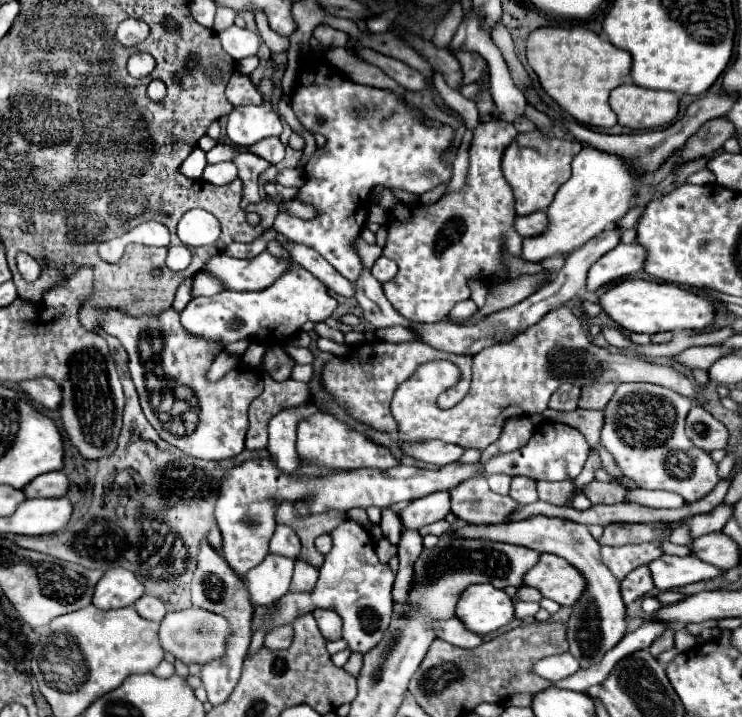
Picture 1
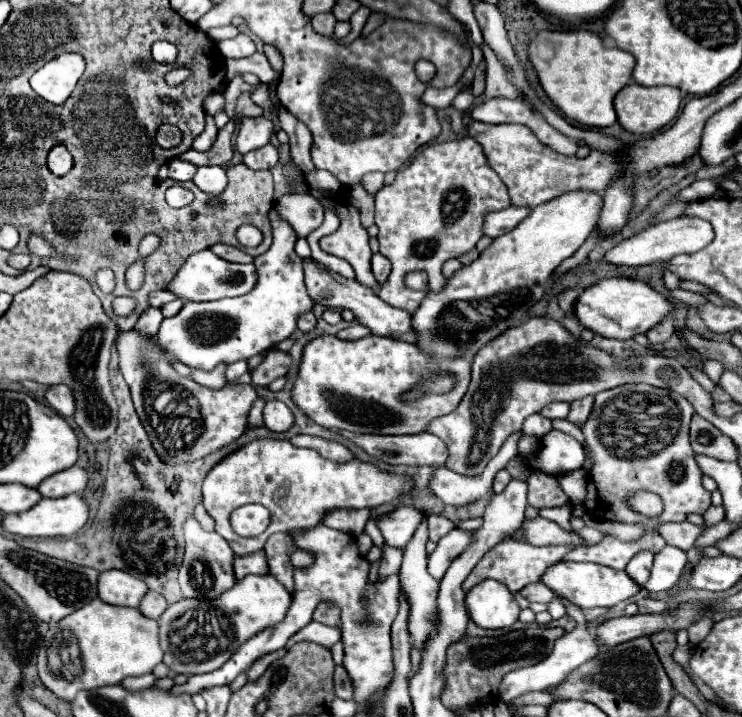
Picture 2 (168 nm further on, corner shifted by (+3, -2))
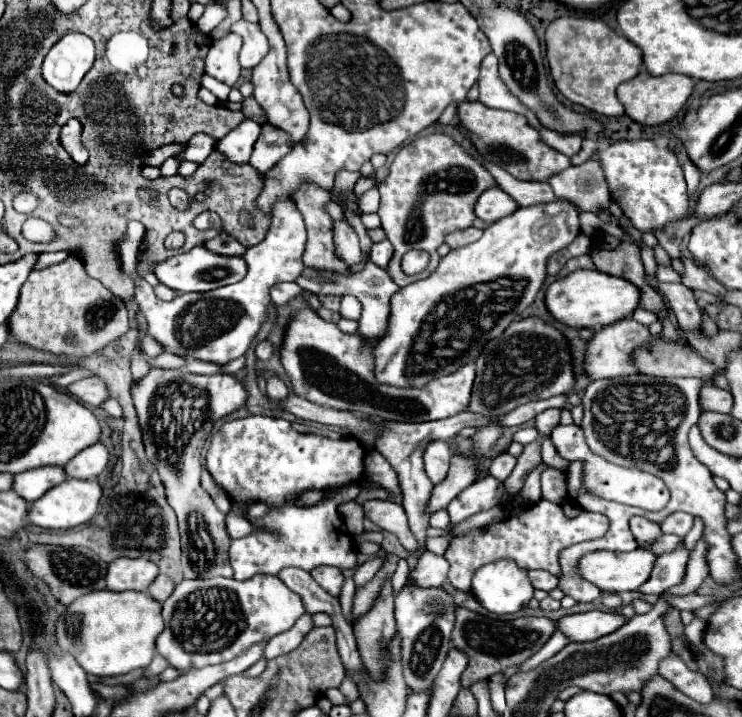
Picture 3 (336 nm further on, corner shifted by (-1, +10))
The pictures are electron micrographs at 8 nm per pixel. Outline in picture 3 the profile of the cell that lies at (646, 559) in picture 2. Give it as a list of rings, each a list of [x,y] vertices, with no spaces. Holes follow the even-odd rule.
[[[640,516],[630,520],[630,530],[632,530],[638,546],[644,550],[652,550],[652,544],[662,536],[662,530],[658,524],[652,524],[650,520],[644,520]]]

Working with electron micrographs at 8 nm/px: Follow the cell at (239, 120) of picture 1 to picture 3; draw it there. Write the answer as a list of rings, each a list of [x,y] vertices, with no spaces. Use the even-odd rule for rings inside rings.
[[[244,120],[228,136],[224,136],[222,140],[218,140],[216,150],[220,150],[234,164],[244,164],[244,162],[250,160],[252,146],[258,140],[260,132],[262,132],[262,126],[258,122]]]

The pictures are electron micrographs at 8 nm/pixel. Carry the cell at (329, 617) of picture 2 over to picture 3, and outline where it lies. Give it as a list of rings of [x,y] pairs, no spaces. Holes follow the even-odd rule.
[[[320,566],[320,568],[314,568],[312,572],[312,578],[334,598],[340,596],[340,590],[342,590],[342,584],[344,584],[344,576],[338,568],[332,568],[332,566]]]

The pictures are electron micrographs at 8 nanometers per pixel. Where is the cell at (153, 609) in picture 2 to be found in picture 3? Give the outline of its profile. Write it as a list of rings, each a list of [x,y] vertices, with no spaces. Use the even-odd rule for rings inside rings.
[[[158,574],[156,580],[148,586],[148,594],[158,602],[164,602],[172,594],[172,590],[174,590],[174,582],[164,574]]]

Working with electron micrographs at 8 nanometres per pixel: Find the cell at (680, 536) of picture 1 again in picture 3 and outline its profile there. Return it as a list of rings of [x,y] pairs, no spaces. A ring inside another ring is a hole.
[[[682,542],[674,552],[664,552],[656,558],[656,564],[652,568],[652,574],[646,584],[640,586],[640,592],[644,594],[662,594],[670,586],[676,586],[680,578],[684,578],[684,568],[688,560],[688,548]]]

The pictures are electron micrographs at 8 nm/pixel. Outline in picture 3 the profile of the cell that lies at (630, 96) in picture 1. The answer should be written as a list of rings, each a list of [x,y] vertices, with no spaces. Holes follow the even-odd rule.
[[[642,70],[636,78],[624,82],[618,86],[618,98],[626,108],[626,114],[644,126],[658,126],[674,118],[680,108],[686,104],[690,92],[692,92],[694,80],[682,74],[664,74],[664,76],[650,76],[646,70]]]

